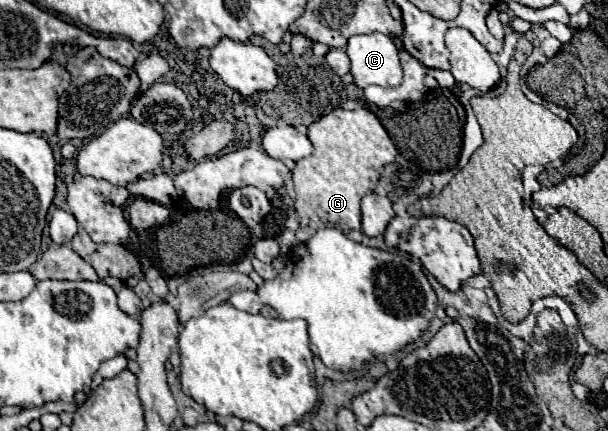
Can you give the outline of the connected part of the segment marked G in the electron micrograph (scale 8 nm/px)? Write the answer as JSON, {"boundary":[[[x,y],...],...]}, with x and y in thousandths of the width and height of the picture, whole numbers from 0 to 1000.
{"boundary":[[[594,248],[590,255],[564,255],[554,251],[525,278],[518,278],[508,292],[508,325],[515,334],[515,357],[492,371],[488,385],[482,390],[482,441],[485,441],[485,483],[495,497],[495,520],[508,524],[512,515],[531,520],[538,529],[558,529],[561,538],[571,534],[594,534],[594,459],[600,450],[610,450],[620,432],[623,399],[633,381],[646,376],[653,362],[653,343],[643,329],[640,311],[623,297],[623,274],[604,253]]]}

